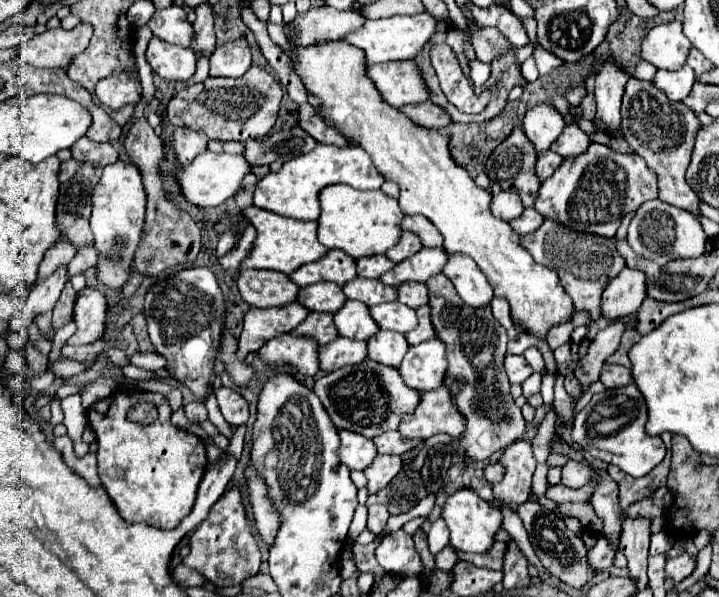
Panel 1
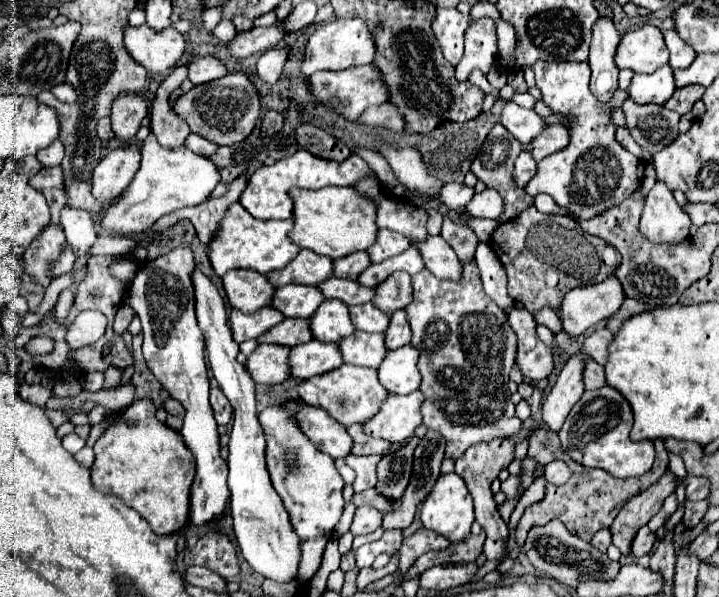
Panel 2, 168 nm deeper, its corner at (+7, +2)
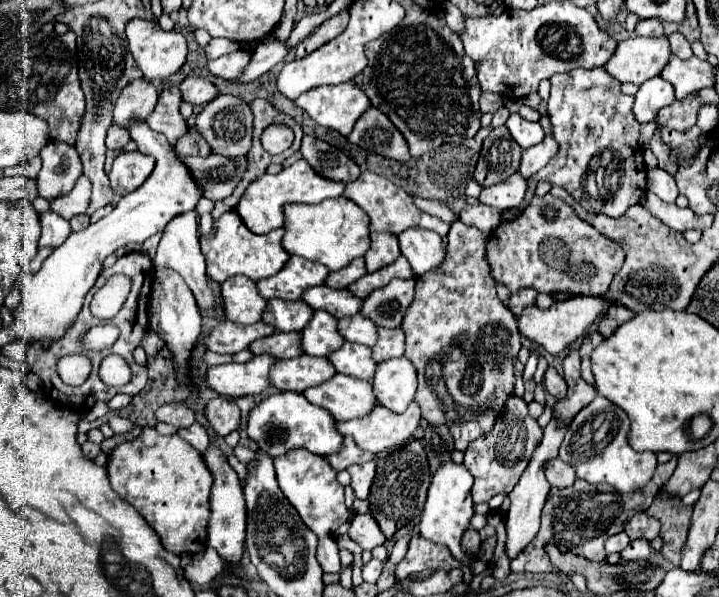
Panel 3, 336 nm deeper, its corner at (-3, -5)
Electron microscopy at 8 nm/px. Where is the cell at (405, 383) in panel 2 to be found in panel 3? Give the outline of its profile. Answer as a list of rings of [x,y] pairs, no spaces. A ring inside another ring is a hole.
[[[388,359],[378,363],[372,377],[372,387],[378,403],[392,413],[402,413],[410,401],[414,401],[418,379],[414,365],[406,359]]]

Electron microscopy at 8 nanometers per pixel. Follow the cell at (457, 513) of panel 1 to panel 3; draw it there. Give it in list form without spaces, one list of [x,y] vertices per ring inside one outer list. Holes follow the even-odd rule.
[[[452,461],[442,463],[432,475],[426,507],[420,519],[420,535],[432,543],[446,543],[456,559],[467,563],[474,574],[480,574],[487,569],[488,564],[479,559],[470,558],[461,549],[462,535],[470,523],[470,517],[474,515],[470,489],[472,489],[472,475],[464,465],[456,465]]]

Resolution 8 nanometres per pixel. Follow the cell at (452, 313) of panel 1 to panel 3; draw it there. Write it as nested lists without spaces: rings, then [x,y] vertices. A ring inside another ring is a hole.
[[[456,221],[448,233],[446,259],[434,271],[428,271],[416,279],[414,301],[406,309],[402,331],[406,337],[404,357],[412,361],[418,373],[418,389],[414,401],[420,405],[422,415],[428,423],[448,425],[456,449],[464,451],[472,439],[478,439],[490,431],[506,395],[514,391],[514,361],[518,359],[522,335],[518,335],[516,317],[506,309],[506,305],[496,297],[496,281],[490,275],[486,263],[486,239],[484,231],[476,227],[466,227]]]

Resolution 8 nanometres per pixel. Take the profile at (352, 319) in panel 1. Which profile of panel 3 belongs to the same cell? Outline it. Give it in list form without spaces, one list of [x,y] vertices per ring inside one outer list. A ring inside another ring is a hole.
[[[314,311],[310,323],[306,323],[306,327],[302,329],[302,353],[326,357],[338,347],[342,347],[344,339],[338,335],[338,331],[334,331],[336,323],[338,321],[332,315],[326,315],[326,311]]]

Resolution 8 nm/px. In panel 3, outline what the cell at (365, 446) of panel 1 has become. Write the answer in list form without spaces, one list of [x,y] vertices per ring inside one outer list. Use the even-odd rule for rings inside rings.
[[[278,393],[262,399],[248,413],[246,433],[258,449],[270,457],[278,457],[300,447],[314,455],[330,455],[342,447],[342,435],[338,435],[338,429],[334,427],[334,417],[326,409],[312,405],[302,393]]]

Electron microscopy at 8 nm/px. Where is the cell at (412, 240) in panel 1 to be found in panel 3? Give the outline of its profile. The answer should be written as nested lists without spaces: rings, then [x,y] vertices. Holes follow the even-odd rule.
[[[370,233],[372,245],[364,255],[366,261],[366,271],[378,271],[380,267],[386,267],[390,263],[394,263],[394,259],[400,257],[400,247],[398,247],[398,239],[396,235],[390,233]]]

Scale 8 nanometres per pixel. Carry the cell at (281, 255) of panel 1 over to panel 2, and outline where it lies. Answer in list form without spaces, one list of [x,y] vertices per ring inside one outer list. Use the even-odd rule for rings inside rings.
[[[234,202],[228,208],[214,240],[208,246],[208,256],[214,272],[218,276],[224,276],[228,270],[234,268],[250,268],[268,274],[272,270],[284,268],[300,252],[300,246],[294,244],[292,238],[288,236],[292,228],[294,220],[258,220],[252,214],[248,214],[244,206],[240,206],[240,202]]]

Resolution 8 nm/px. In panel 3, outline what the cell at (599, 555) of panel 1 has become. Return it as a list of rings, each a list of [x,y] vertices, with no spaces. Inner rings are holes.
[[[622,531],[622,533],[618,533],[606,541],[606,551],[608,553],[620,553],[628,543],[630,543],[630,537]]]

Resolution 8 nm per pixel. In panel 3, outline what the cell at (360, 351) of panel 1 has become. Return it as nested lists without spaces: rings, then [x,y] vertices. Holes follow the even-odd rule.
[[[300,355],[286,361],[276,361],[270,369],[270,387],[280,391],[302,393],[306,387],[320,385],[326,379],[334,377],[336,371],[330,367],[326,357],[308,357]]]

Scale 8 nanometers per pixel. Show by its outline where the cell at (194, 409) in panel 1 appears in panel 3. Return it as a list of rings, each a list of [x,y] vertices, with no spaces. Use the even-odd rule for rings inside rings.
[[[172,403],[172,405],[162,405],[156,411],[156,419],[162,423],[170,423],[174,427],[190,427],[196,421],[196,415],[192,409],[188,409],[182,403]]]

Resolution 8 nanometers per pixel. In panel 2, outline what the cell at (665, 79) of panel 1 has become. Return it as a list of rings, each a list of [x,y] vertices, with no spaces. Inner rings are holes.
[[[666,64],[652,74],[636,74],[628,88],[628,96],[640,104],[664,104],[676,90],[674,70]]]

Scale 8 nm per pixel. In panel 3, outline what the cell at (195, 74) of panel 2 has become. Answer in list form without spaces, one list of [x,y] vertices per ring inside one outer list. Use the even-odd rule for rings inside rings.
[[[186,77],[180,83],[180,91],[182,91],[182,101],[188,101],[190,105],[206,105],[216,97],[216,87],[202,79],[202,77]]]

